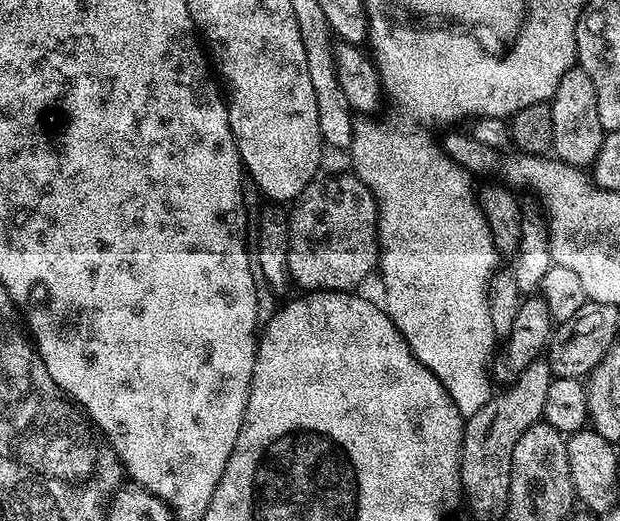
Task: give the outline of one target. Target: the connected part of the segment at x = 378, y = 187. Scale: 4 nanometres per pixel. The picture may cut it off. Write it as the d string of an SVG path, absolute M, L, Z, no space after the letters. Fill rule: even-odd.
M358 122L353 129L352 174L371 189L377 201L377 235L381 244L379 276L385 286L383 309L407 341L411 353L447 389L462 417L479 413L491 397L491 358L495 336L488 315L489 282L499 252L477 204L470 172L421 135L392 131L381 123Z

